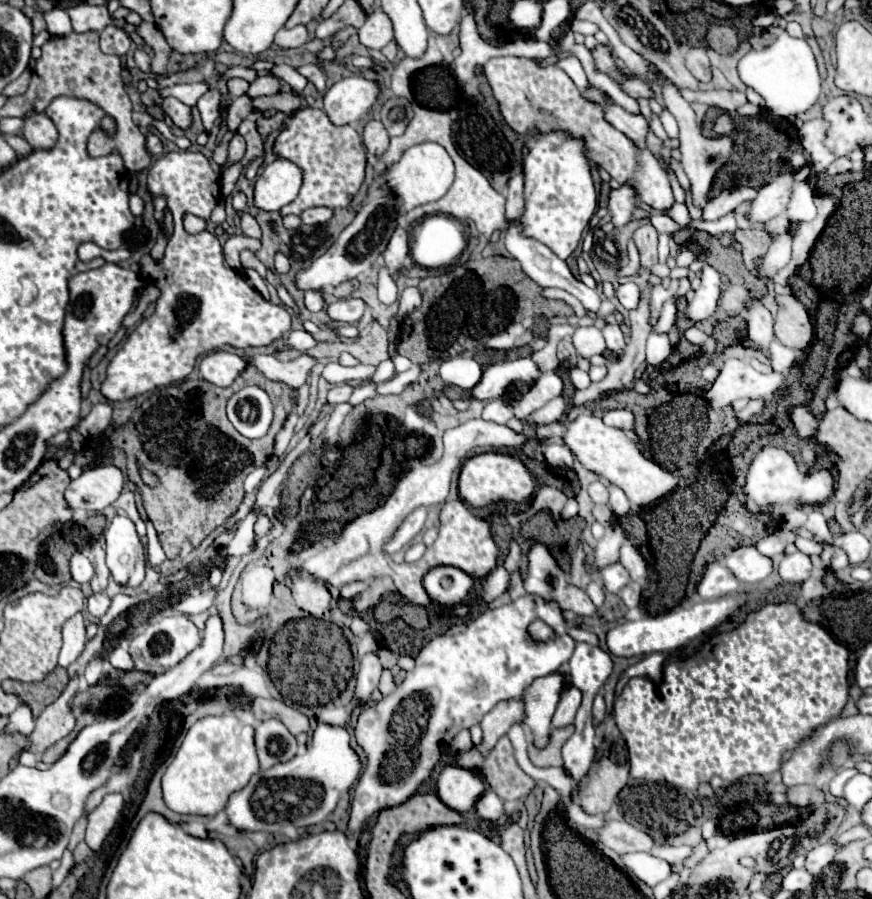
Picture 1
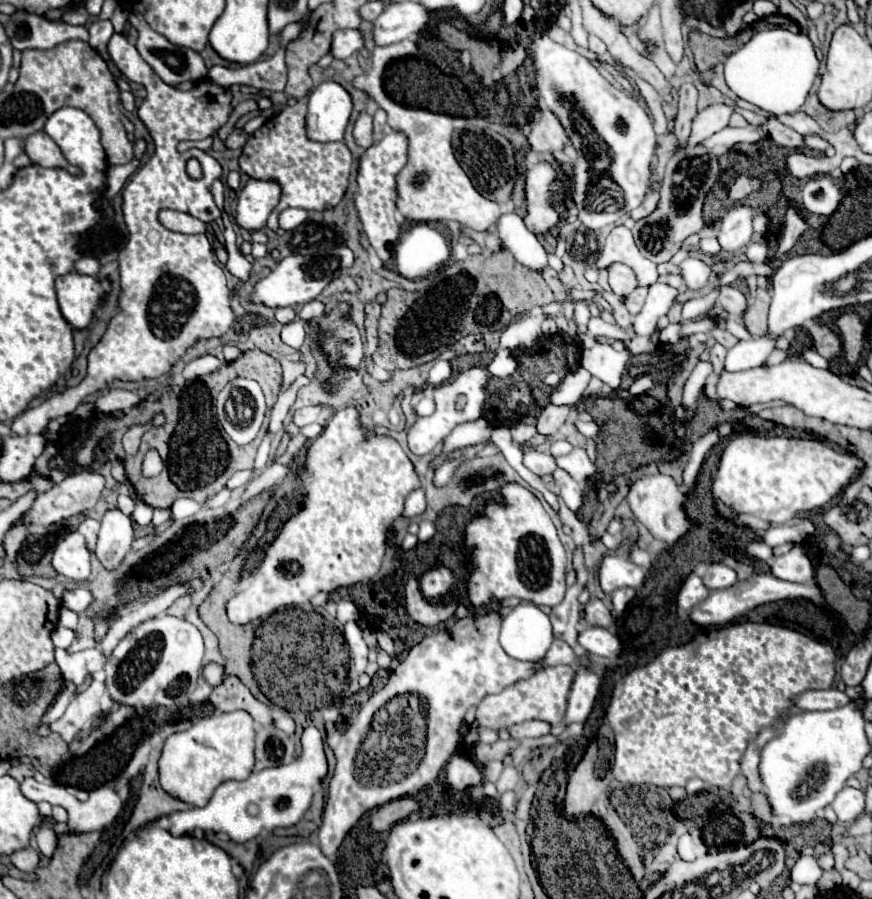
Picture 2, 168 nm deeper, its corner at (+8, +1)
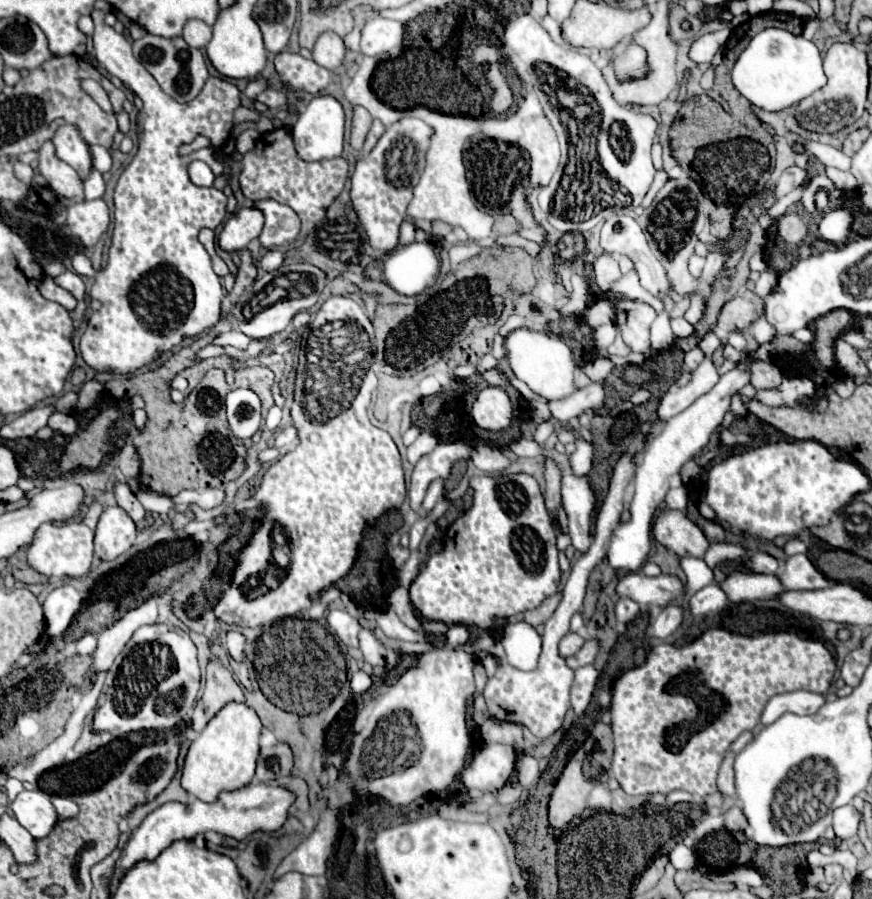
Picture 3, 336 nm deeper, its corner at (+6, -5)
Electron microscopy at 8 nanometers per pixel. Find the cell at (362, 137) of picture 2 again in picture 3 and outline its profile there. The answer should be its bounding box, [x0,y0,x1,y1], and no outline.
[350,107,372,149]

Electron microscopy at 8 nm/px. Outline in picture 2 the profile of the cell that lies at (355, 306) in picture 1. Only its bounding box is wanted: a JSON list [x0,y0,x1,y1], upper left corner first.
[298,301,326,321]

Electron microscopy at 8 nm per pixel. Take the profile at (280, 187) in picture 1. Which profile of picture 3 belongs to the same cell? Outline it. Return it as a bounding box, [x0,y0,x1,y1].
[218,205,262,253]

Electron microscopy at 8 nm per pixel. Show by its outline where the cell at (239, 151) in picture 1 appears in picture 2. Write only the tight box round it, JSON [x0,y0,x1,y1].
[224,129,248,149]

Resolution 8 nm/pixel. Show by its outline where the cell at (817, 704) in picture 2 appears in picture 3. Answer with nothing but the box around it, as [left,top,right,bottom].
[760,691,824,725]

